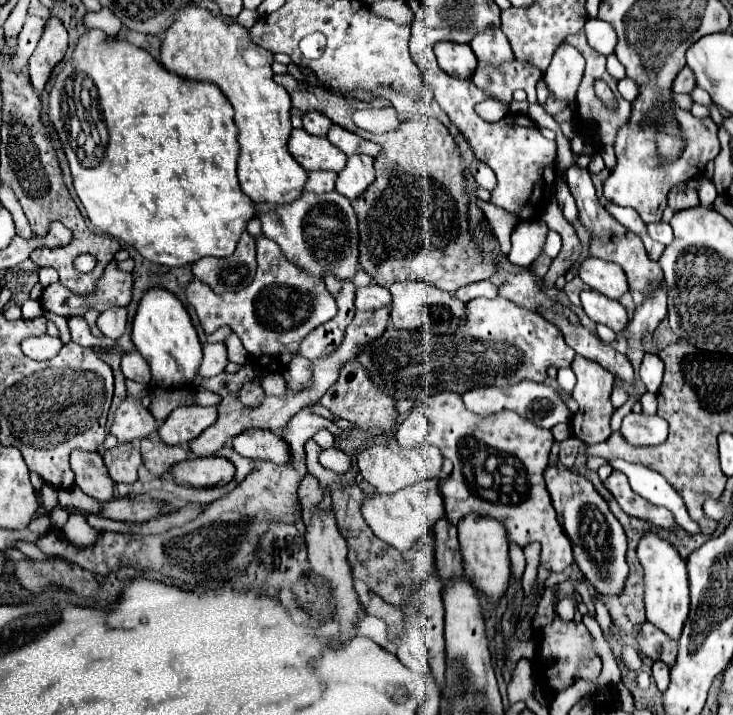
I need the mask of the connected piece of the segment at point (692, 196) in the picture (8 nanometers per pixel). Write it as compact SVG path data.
M688 183L684 185L676 185L674 189L670 189L668 193L668 205L674 209L674 211L680 211L680 209L686 209L686 207L694 207L698 205L698 191L692 189Z

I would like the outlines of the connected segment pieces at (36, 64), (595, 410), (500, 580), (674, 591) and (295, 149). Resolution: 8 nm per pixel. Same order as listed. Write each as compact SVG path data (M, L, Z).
M50 17L46 21L42 39L38 41L36 51L32 53L28 67L30 67L30 81L34 89L40 93L50 77L52 67L64 57L68 47L68 31L58 17Z
M576 355L572 361L572 371L576 373L576 387L574 387L574 399L580 405L580 411L576 417L572 417L570 425L572 425L572 433L582 439L584 443L602 443L612 435L610 429L610 419L614 415L614 407L610 403L610 393L612 393L612 385L614 385L614 375L604 369L596 361L590 361L582 355Z
M470 513L462 517L462 521L458 523L458 539L460 539L460 551L464 559L466 577L470 577L470 581L474 583L478 591L484 591L496 603L504 595L508 587L508 577L510 577L506 527L494 517Z
M656 535L642 537L638 545L638 559L646 571L646 577L644 577L646 617L652 625L664 631L670 639L678 641L678 637L682 635L682 625L686 623L686 617L690 613L690 589L688 589L686 561L682 561L678 551L670 543L658 539Z
M304 129L292 131L288 139L288 151L306 171L314 169L342 171L348 159L342 151L334 149L334 145L326 141L326 137L310 137Z

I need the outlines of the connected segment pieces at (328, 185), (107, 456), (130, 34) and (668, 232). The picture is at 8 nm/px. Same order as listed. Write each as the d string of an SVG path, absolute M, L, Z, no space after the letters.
M314 171L314 173L308 173L306 191L326 193L326 191L332 191L334 189L334 183L336 183L336 173L330 173L330 171Z
M118 443L116 447L104 451L104 463L116 483L134 483L138 479L136 471L142 463L142 457L140 451L130 443Z
M122 29L118 35L120 35L120 37L124 37L126 41L130 41L130 43L134 43L136 47L146 49L148 53L152 53L152 55L158 59L160 39L158 39L156 35L142 35L142 33L136 33L136 31L130 31L130 29Z
M660 221L660 223L650 223L650 225L648 225L648 233L650 233L650 237L652 237L654 241L658 241L658 243L662 243L662 245L670 245L670 241L674 239L674 237L672 237L672 227L670 227L668 223L664 223L664 221Z

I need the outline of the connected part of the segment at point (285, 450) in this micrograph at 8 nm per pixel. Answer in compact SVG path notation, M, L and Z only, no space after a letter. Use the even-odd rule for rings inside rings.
M248 429L232 439L232 447L250 459L268 459L274 463L286 463L290 459L290 445L274 431Z

